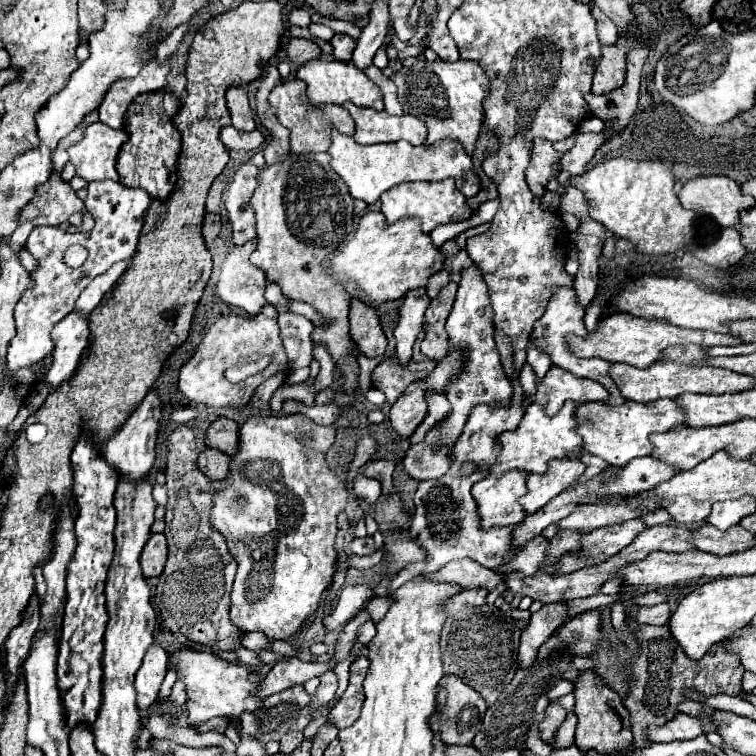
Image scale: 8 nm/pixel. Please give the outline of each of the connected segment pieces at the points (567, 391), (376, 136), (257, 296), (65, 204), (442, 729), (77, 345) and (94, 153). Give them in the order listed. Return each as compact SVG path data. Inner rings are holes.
M552 366L544 378L536 382L536 394L532 396L534 404L544 406L548 414L556 414L558 406L566 400L574 402L590 402L590 400L606 400L608 392L594 380L578 378L568 370Z
M346 102L344 108L352 114L356 122L354 140L360 144L380 144L398 140L406 140L410 144L426 142L426 124L410 114L392 116L374 108L358 108L350 102Z
M250 240L228 254L220 272L216 294L224 302L238 306L252 316L258 316L266 306L264 298L266 276L248 260L254 250L256 250L256 240Z
M52 170L52 178L34 190L34 198L22 208L18 222L30 220L34 226L58 226L82 210L84 202L76 196L70 182L64 182L60 174Z
M446 674L438 688L446 688L446 706L442 710L434 710L430 716L430 730L434 734L440 734L440 738L446 744L458 744L458 746L470 746L476 730L472 724L472 714L484 714L486 702L476 692L470 690L460 678L454 678L454 674Z
M70 312L62 322L58 322L52 330L52 342L54 342L54 352L52 352L52 366L46 374L46 382L52 388L58 388L58 384L66 382L72 378L78 360L88 346L88 320L80 316L78 312Z
M102 122L86 128L86 136L68 148L70 162L76 166L76 174L86 182L92 180L118 180L116 158L120 146L128 134L124 128L114 130Z

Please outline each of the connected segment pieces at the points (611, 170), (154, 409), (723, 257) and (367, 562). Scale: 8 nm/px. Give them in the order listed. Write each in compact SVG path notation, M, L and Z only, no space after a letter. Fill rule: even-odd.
M612 158L586 170L582 176L574 176L570 184L586 194L590 216L602 222L616 238L630 240L640 254L670 254L692 242L694 212L680 206L674 176L660 162Z
M150 390L146 398L134 408L134 412L126 418L126 422L118 428L116 434L112 434L104 446L104 456L110 466L114 466L120 474L124 474L128 480L142 480L146 478L148 470L152 468L156 460L156 440L158 440L158 428L162 420L162 402L158 398L156 390Z
M724 228L724 232L720 234L720 238L706 246L706 248L696 248L694 254L714 266L714 268L730 268L734 264L738 264L742 260L742 256L746 254L746 248L740 242L740 234L736 228Z
M374 552L374 554L370 554L370 556L346 556L346 564L350 566L350 568L362 568L362 570L366 570L366 568L374 568L380 560L384 558L384 552Z

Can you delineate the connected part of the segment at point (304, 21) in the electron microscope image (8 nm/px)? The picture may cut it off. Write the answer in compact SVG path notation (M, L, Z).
M294 8L294 10L288 14L288 22L306 28L306 26L310 26L312 20L310 20L310 14L308 14L306 10L302 10L302 8Z

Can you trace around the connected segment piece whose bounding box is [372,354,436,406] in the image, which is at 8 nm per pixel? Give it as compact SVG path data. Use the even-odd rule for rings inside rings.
M396 354L384 358L372 372L372 386L384 392L386 402L392 406L400 394L418 378L426 378L436 368L436 360L410 362L410 366L402 366Z

